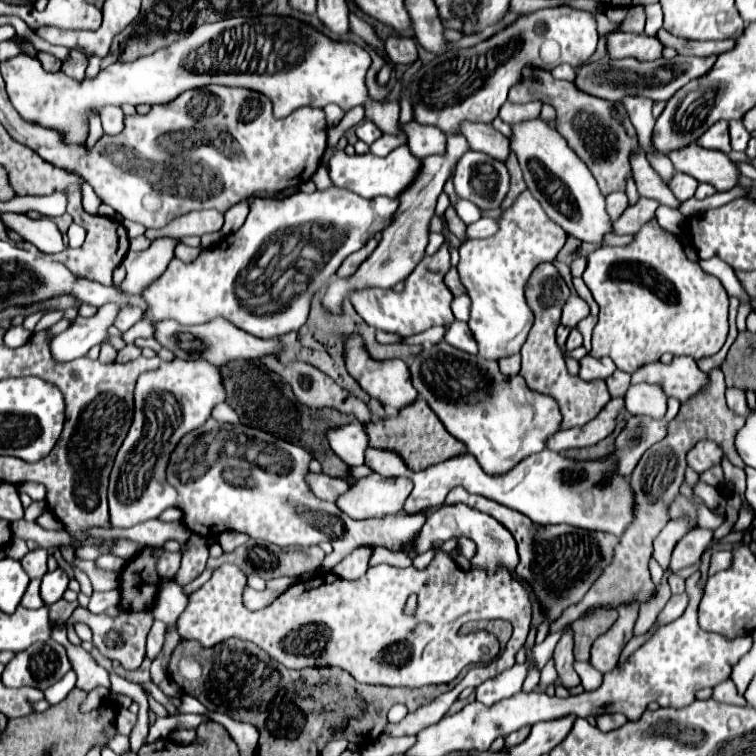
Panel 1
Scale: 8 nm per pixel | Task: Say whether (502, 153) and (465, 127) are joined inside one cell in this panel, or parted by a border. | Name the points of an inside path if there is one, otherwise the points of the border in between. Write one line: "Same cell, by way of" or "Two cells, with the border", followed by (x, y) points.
Same cell, by way of (484, 141)

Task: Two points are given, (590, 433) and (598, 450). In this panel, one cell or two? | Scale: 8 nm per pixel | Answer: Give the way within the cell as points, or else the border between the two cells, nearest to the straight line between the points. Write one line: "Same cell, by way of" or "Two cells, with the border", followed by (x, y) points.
Two cells, with the border (561, 452), (573, 448), (586, 448), (596, 445), (596, 443), (609, 437), (617, 429), (619, 422)

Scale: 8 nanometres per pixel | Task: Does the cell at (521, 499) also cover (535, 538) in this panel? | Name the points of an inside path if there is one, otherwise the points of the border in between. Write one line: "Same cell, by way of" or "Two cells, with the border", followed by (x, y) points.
Two cells, with the border (494, 501), (514, 509), (514, 511), (523, 513), (535, 522), (538, 527), (560, 524)

